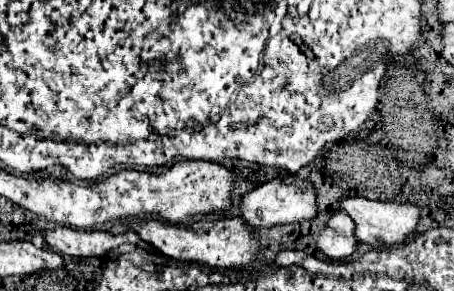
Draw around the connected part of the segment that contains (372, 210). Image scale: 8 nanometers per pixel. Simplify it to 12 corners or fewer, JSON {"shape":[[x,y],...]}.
{"shape":[[340,199],[356,239],[404,243],[420,221],[412,203]]}

